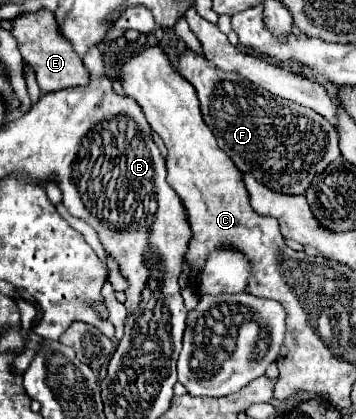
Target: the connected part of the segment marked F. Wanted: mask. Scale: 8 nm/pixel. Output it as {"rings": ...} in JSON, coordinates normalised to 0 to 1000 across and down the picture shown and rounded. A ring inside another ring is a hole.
{"rings":[[[539,119],[506,129],[500,172],[551,210],[573,291],[601,315],[612,348],[685,415],[708,415],[758,453],[854,463],[876,425],[955,377],[944,305],[882,263],[775,234],[663,172],[624,172]]]}

